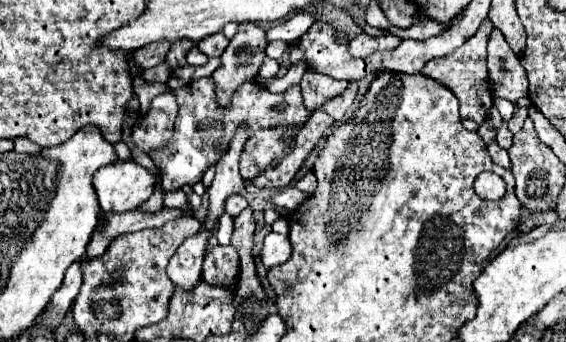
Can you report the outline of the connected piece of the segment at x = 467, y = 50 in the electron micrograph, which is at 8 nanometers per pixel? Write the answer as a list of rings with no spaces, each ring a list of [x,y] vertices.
[[[483,20],[483,24],[479,26],[477,34],[473,38],[469,38],[461,48],[453,50],[451,54],[445,54],[441,58],[433,58],[423,70],[421,74],[427,78],[433,78],[435,82],[443,84],[445,88],[449,88],[455,98],[459,100],[459,114],[461,118],[469,118],[477,124],[483,124],[487,120],[487,112],[493,106],[493,94],[489,88],[489,80],[487,80],[487,68],[485,68],[485,48],[487,48],[487,40],[491,36],[493,24],[491,20]]]

